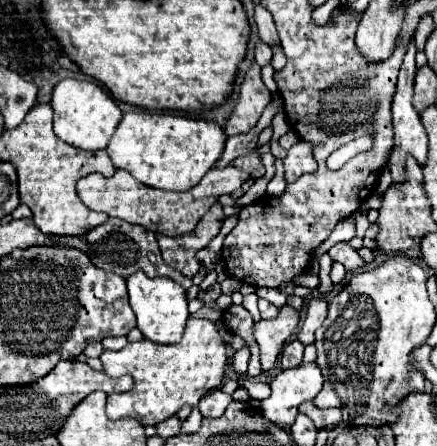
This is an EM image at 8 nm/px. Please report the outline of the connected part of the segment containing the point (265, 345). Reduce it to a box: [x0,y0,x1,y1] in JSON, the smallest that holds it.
[253,306,300,370]

